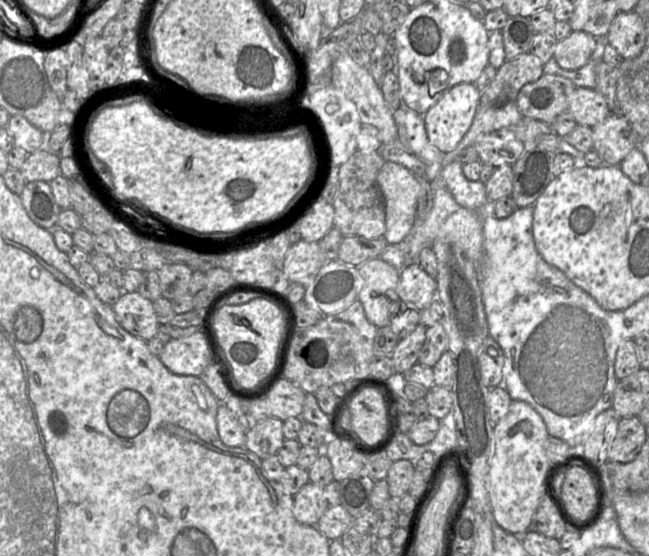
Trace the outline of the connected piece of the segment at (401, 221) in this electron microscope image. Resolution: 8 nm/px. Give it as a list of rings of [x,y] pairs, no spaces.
[[[386,161],[378,173],[377,183],[385,202],[386,232],[383,238],[388,244],[400,243],[416,222],[416,203],[420,194],[419,179],[404,166]]]

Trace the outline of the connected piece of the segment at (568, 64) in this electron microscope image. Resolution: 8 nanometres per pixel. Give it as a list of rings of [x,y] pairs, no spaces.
[[[572,31],[568,37],[558,41],[553,58],[565,70],[577,70],[592,60],[597,39],[583,31]]]

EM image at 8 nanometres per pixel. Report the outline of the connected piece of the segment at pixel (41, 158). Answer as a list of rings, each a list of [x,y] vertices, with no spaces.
[[[44,150],[28,154],[19,169],[27,183],[34,181],[50,182],[60,175],[60,157]]]

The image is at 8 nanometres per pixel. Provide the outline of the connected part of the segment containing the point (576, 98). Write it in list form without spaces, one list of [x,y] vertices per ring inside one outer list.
[[[575,88],[569,97],[567,112],[578,125],[590,128],[610,114],[604,97],[593,88]]]

